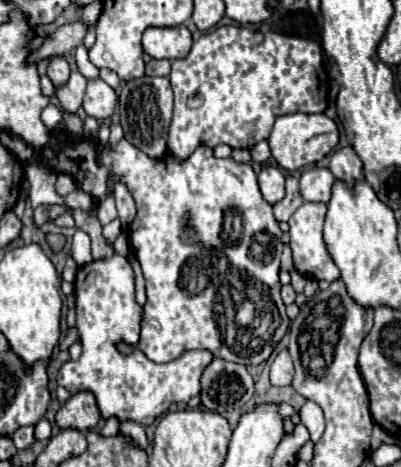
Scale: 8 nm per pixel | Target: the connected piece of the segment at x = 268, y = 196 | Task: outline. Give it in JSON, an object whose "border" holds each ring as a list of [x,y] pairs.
{"border":[[[262,166],[258,174],[258,184],[264,200],[268,204],[276,204],[284,198],[284,174],[276,166]]]}

